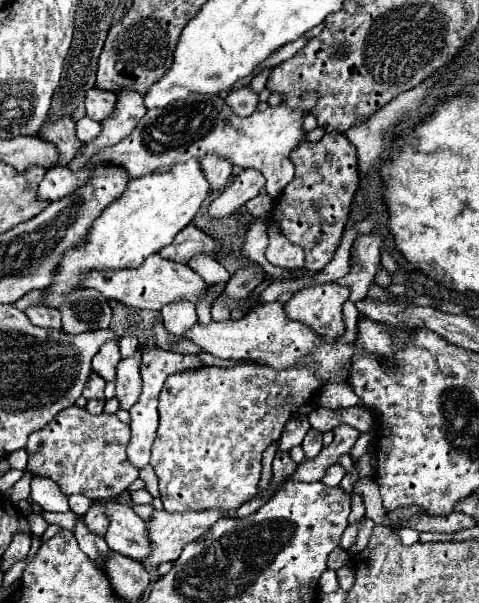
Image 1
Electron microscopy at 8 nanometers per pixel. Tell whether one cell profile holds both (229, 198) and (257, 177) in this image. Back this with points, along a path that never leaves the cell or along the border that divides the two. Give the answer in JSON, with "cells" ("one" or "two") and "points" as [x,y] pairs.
{"cells":"one","points":[[245,186]]}

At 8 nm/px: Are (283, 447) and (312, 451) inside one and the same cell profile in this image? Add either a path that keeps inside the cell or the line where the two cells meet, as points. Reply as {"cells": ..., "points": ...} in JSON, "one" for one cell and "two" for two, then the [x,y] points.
{"cells":"two","points":[[301,445],[302,441],[304,440],[304,437],[306,436],[306,433],[312,429]]}

